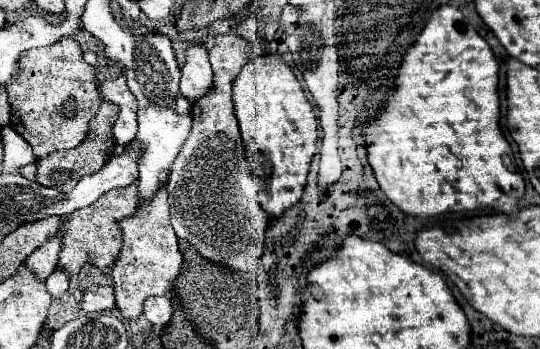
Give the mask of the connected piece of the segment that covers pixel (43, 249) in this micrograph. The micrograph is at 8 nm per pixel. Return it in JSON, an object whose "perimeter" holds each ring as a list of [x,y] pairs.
{"perimeter":[[[54,238],[54,240],[48,240],[46,244],[42,244],[38,250],[34,250],[24,266],[38,278],[38,280],[46,280],[54,270],[56,270],[56,264],[58,264],[58,252],[60,252],[60,240]]]}

